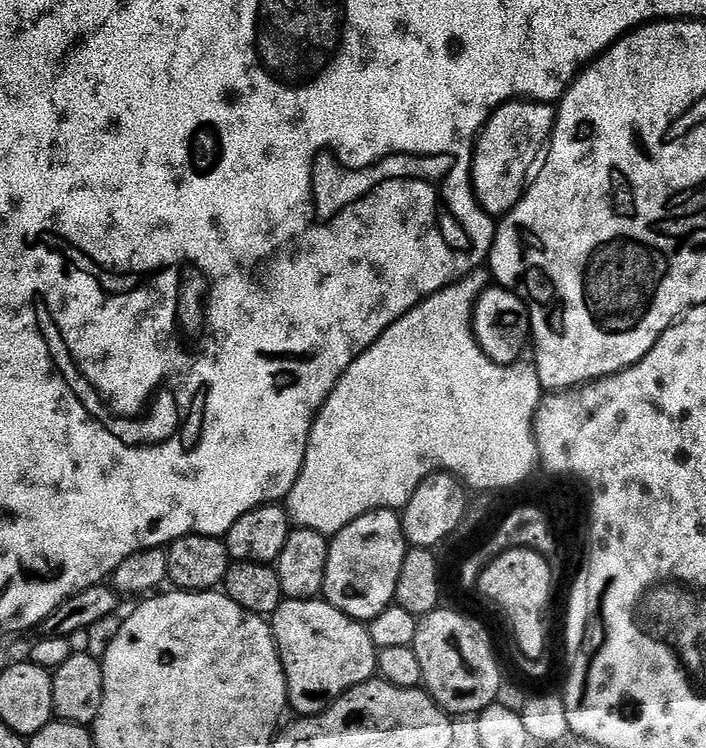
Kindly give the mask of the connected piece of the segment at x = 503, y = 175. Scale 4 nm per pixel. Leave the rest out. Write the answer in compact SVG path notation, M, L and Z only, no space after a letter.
M521 98L496 109L485 124L472 157L472 189L489 216L503 218L519 204L534 169L552 142L556 113L557 109L551 103Z

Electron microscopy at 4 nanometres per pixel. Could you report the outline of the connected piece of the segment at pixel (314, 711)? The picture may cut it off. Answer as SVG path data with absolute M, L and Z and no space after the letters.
M285 598L278 606L276 613L270 618L270 623L272 626L272 636L276 640L276 648L280 651L280 661L284 667L284 673L286 674L286 682L288 683L288 702L291 711L296 711L296 714L299 714L301 717L318 716L321 712L326 712L328 707L336 701L339 696L345 696L345 694L354 686L365 684L365 682L373 679L373 677L377 675L376 653L378 650L370 638L367 627L365 627L361 621L352 620L346 614L342 614L342 610L338 610L334 605L329 604L328 601L323 598L317 598L315 600L289 600Z

